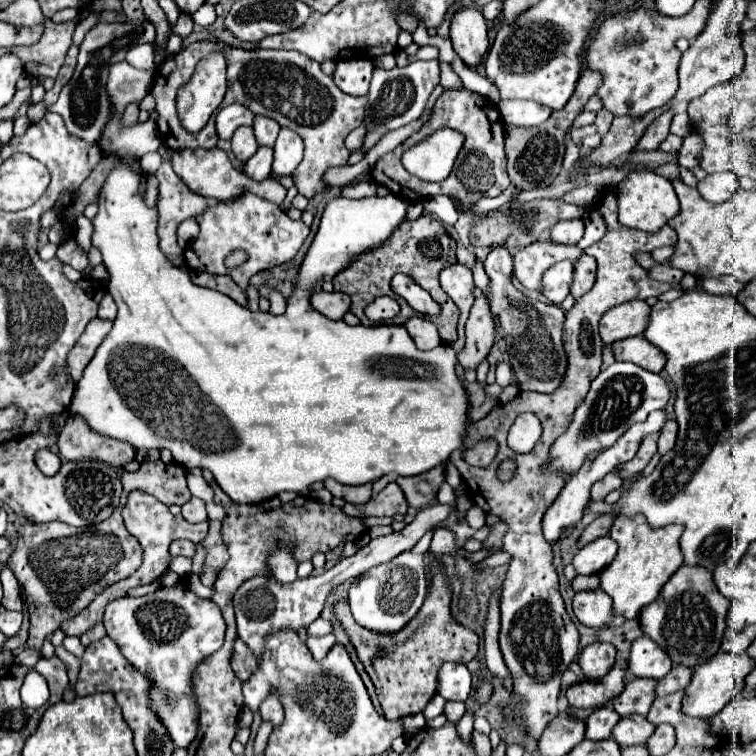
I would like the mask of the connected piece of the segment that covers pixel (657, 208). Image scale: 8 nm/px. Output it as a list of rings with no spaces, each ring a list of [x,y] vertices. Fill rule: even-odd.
[[[631,172],[617,184],[617,202],[619,202],[619,222],[627,228],[643,232],[659,232],[671,218],[679,214],[679,200],[673,190],[673,184],[655,174],[655,172]]]

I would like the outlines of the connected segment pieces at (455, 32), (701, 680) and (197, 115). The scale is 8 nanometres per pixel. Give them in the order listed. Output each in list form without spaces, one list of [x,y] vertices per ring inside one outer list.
[[[463,8],[453,16],[451,42],[463,64],[475,70],[489,48],[487,22],[477,8]]]
[[[719,652],[717,656],[713,656],[711,660],[707,660],[703,666],[695,668],[691,684],[685,688],[685,696],[683,696],[683,714],[691,716],[691,718],[711,718],[717,712],[721,712],[721,708],[725,704],[729,704],[741,690],[743,690],[743,680],[745,676],[753,670],[753,660],[745,654],[735,656],[729,652]]]
[[[211,52],[199,60],[195,74],[177,94],[177,112],[189,132],[199,132],[219,108],[227,90],[226,59],[223,52]]]

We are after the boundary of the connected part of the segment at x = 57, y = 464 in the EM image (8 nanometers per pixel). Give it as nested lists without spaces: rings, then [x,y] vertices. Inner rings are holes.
[[[39,450],[37,456],[35,456],[35,462],[37,462],[37,468],[45,474],[45,476],[55,476],[61,468],[61,458],[51,452],[51,450]]]

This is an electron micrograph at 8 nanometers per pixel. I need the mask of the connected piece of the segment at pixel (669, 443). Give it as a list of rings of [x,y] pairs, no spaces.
[[[667,420],[667,424],[661,430],[661,436],[659,436],[659,454],[661,456],[667,454],[675,446],[675,440],[677,440],[677,422]]]

